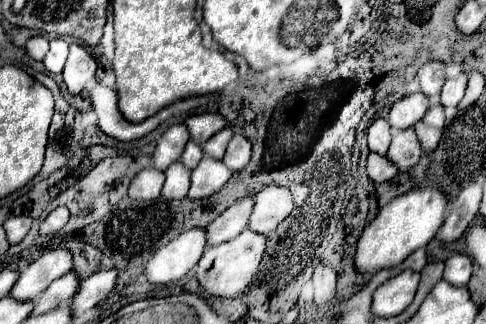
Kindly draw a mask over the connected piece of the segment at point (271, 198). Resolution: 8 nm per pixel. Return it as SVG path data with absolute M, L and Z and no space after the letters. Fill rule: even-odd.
M267 186L255 194L253 212L249 216L249 228L259 234L275 230L291 212L291 192L283 186Z

